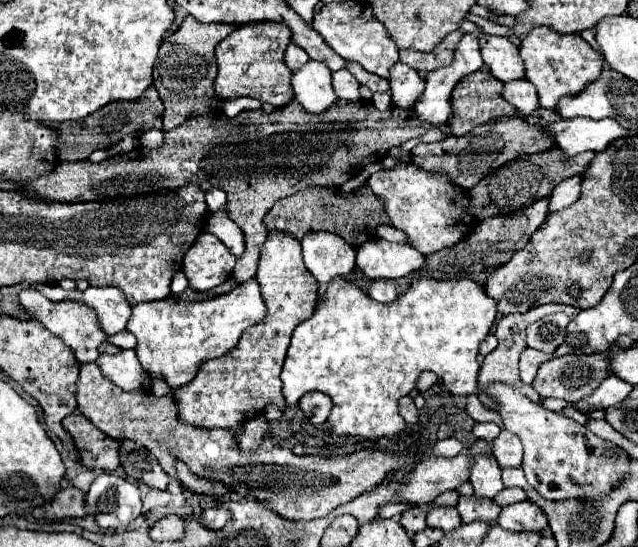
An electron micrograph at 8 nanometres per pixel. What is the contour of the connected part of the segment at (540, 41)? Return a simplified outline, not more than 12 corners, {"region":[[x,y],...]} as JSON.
{"region":[[579,33],[519,37],[539,105],[581,93],[605,67]]}

